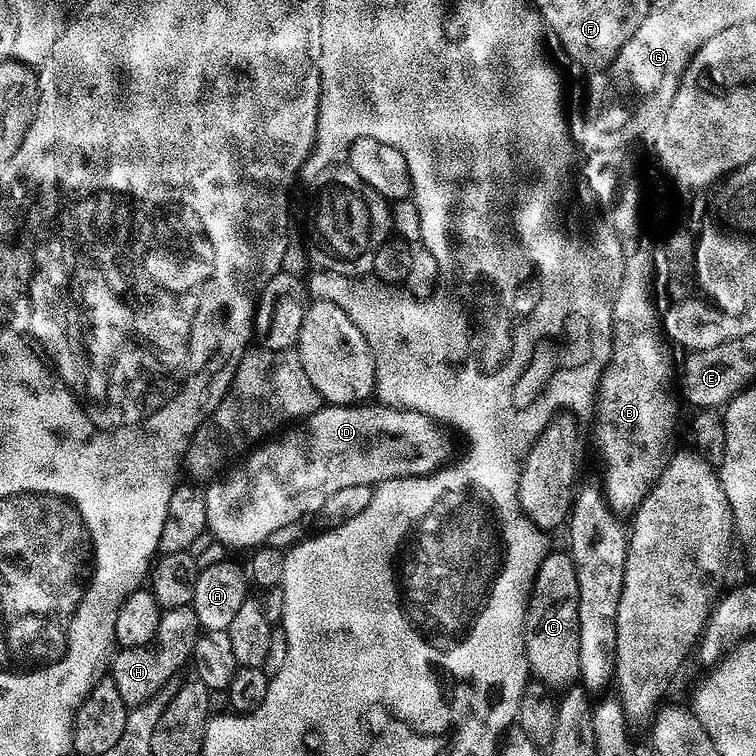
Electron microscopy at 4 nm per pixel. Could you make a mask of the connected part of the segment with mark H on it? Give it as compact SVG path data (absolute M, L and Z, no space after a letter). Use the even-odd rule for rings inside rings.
M192 607L165 608L160 614L156 637L145 648L120 648L113 655L110 674L127 708L134 708L153 698L166 684L167 679L177 675L181 671L179 668L191 661L194 642L199 638L201 631L198 614L194 614Z

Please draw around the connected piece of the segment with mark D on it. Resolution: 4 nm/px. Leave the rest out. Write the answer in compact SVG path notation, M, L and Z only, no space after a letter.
M322 406L314 414L303 417L300 429L289 427L253 447L243 459L231 465L218 479L205 487L209 535L212 534L211 537L217 543L230 550L255 550L261 545L267 545L275 532L298 523L303 516L323 513L326 502L346 486L375 486L385 484L388 480L430 476L451 461L448 459L452 456L453 433L431 416L395 406L368 407L372 406Z

